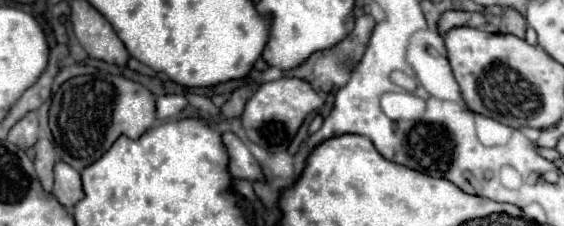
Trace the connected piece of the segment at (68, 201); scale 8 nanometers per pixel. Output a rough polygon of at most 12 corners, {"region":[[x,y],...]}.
{"region":[[54,166],[52,194],[66,208],[84,198],[80,172]]}

